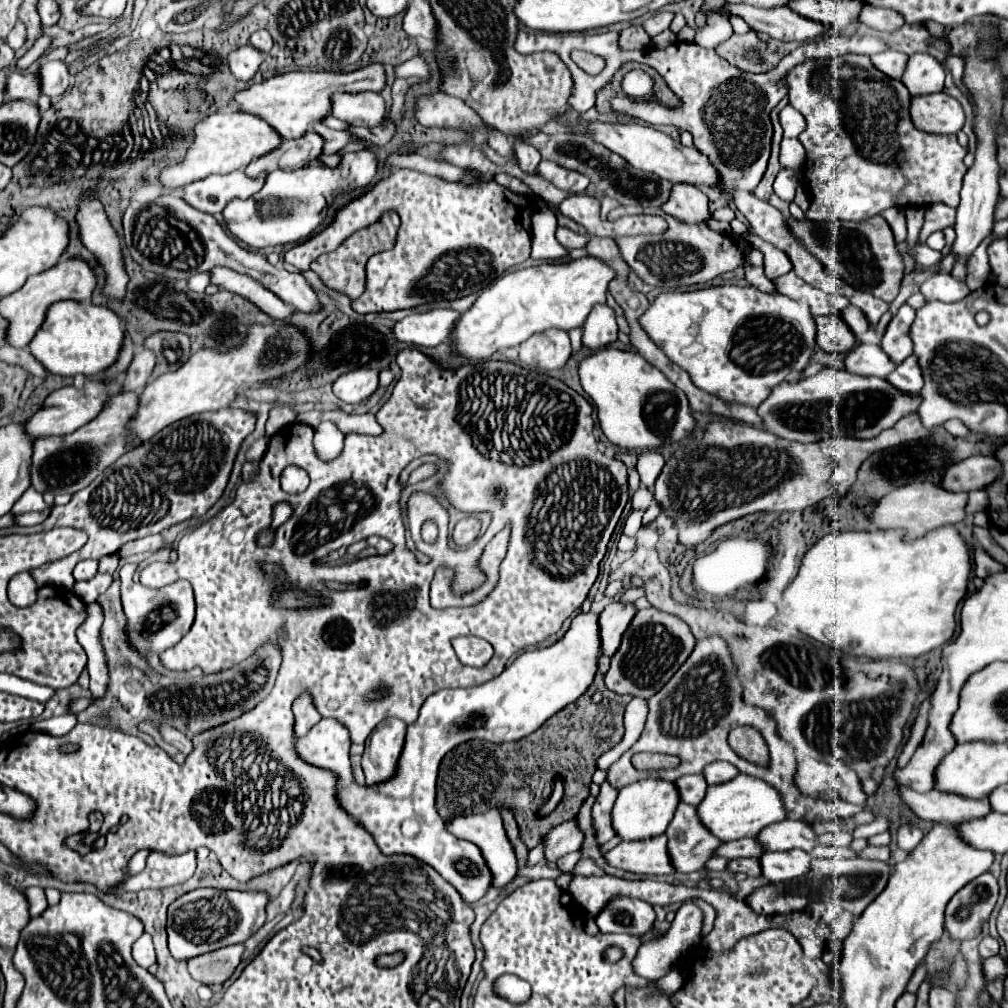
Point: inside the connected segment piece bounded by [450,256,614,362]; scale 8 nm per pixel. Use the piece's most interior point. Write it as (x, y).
(523, 302)

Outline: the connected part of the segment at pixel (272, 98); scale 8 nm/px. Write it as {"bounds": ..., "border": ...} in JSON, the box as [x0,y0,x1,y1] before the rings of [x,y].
{"bounds":[232,64,386,138],"border":[[[370,64],[366,68],[346,72],[346,74],[316,72],[316,70],[294,70],[294,72],[284,72],[284,74],[270,76],[260,84],[252,84],[246,90],[238,90],[232,98],[232,104],[236,104],[240,112],[256,114],[258,118],[266,120],[282,138],[298,138],[298,136],[302,136],[302,132],[310,130],[312,124],[316,124],[320,118],[330,114],[330,94],[334,94],[334,92],[366,92],[366,90],[380,92],[384,88],[384,82],[386,82],[384,80],[384,68],[380,64]]]}

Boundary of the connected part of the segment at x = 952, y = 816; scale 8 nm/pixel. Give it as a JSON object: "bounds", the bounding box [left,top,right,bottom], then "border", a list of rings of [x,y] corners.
{"bounds":[898,788,990,824],"border":[[[898,788],[904,802],[912,808],[918,818],[932,820],[932,822],[948,822],[956,824],[968,818],[986,816],[990,812],[988,798],[982,800],[968,800],[954,794],[944,794],[934,790],[934,794],[918,794],[908,788]]]}

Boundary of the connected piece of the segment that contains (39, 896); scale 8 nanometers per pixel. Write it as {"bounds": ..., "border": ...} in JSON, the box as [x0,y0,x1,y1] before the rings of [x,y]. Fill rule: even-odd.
{"bounds":[22,886,48,916],"border":[[[30,886],[30,888],[24,888],[22,892],[26,894],[26,900],[30,904],[30,914],[32,916],[40,916],[46,910],[46,906],[48,906],[44,890],[38,888],[38,886]]]}

